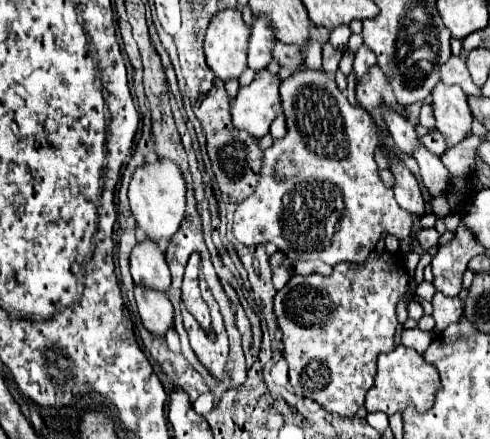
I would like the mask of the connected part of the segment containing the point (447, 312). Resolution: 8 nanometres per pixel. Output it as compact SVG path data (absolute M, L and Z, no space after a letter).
M442 293L434 295L432 305L434 305L432 317L436 321L436 327L434 327L436 333L442 333L448 325L458 323L460 317L462 317L462 311L464 311L460 297L444 297Z

